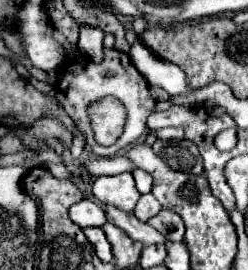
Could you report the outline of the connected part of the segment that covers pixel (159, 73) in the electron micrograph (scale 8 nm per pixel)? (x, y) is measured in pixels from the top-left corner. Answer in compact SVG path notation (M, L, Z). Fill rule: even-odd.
M139 37L129 49L129 57L131 57L131 63L135 63L135 67L139 69L139 73L149 81L149 85L165 89L171 97L177 97L189 91L185 73L177 65L167 63L165 59L159 59L151 49L145 49Z

